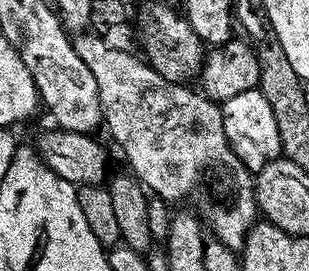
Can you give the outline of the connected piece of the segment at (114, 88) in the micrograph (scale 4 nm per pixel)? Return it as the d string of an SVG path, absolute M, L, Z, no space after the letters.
M82 32L76 33L72 37L72 44L76 50L78 57L85 62L85 66L93 73L93 78L97 83L98 100L101 102L102 114L104 118L104 127L108 128L112 138L117 142L118 146L123 150L128 164L131 166L130 171L143 186L155 195L158 199L163 199L167 203L174 203L175 198L183 196L189 198L195 208L194 211L198 214L204 225L212 232L214 239L219 240L229 251L239 252L242 251L246 244L247 233L254 223L256 223L258 215L257 198L254 188L254 177L250 173L244 163L241 162L237 154L229 146L224 134L223 126L223 113L222 109L214 102L204 96L203 93L193 92L188 85L171 83L164 78L163 75L157 74L151 65L142 57L136 56L115 46L111 46L102 35L95 32Z

